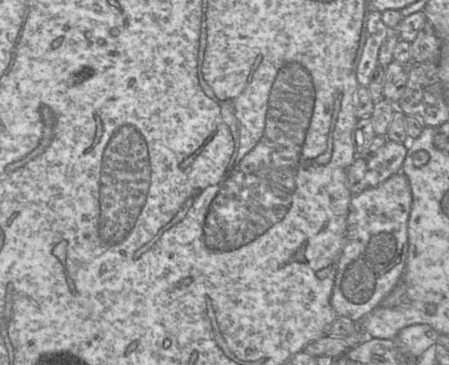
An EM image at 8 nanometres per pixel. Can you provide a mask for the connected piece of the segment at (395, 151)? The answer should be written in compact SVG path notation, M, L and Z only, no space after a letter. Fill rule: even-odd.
M387 142L367 161L365 180L368 187L376 187L401 172L407 154L407 144Z

